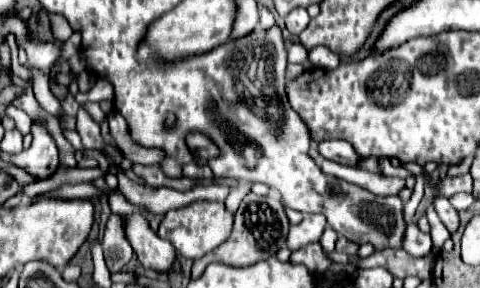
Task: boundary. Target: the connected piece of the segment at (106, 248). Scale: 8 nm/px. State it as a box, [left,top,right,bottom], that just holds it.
[103,214,133,272]

